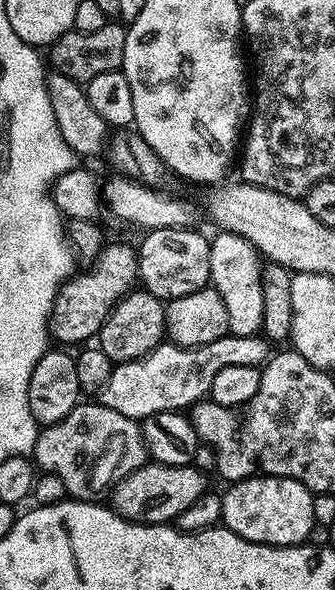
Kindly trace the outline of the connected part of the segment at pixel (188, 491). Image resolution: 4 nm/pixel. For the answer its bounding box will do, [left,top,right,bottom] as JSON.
[109,461,208,525]

